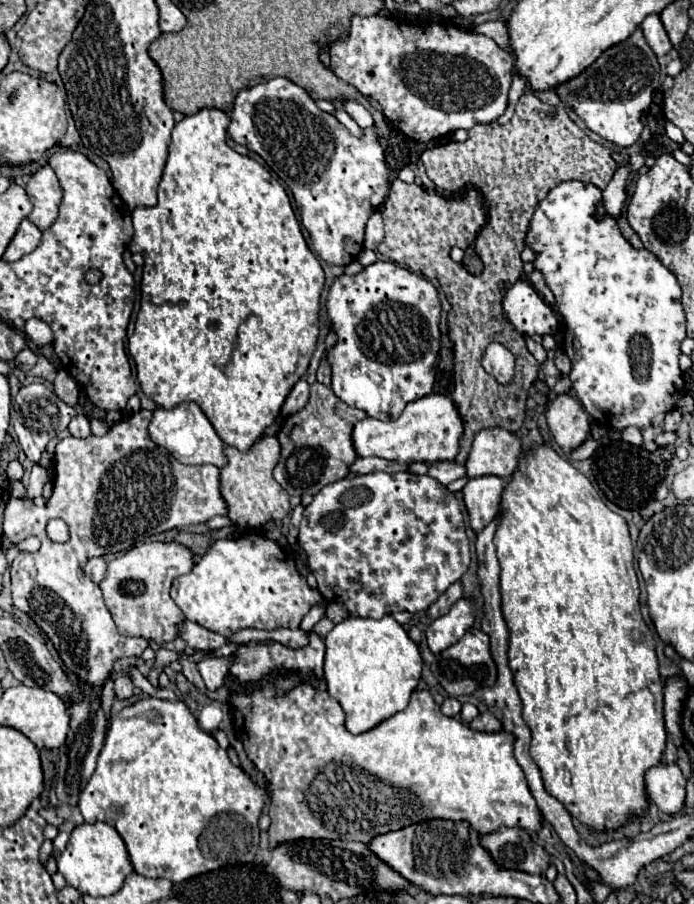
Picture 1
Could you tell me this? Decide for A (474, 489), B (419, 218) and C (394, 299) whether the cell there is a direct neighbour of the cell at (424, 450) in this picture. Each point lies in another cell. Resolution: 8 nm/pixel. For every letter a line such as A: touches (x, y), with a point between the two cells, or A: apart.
A: apart
B: touches (462, 425)
C: touches (403, 409)

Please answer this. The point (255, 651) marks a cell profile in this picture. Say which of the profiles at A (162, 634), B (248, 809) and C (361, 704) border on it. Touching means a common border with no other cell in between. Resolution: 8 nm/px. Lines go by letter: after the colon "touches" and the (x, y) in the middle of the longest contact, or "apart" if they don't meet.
A: apart
B: apart
C: touches (324, 657)

